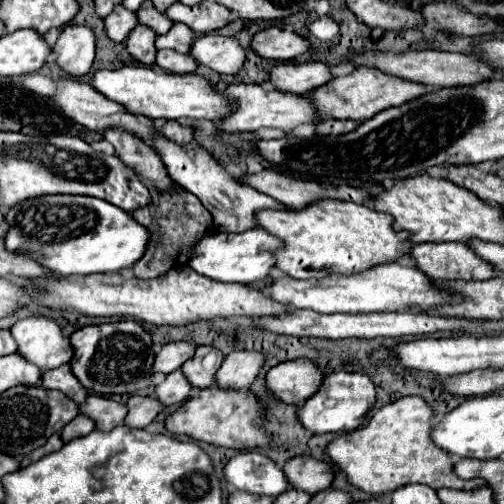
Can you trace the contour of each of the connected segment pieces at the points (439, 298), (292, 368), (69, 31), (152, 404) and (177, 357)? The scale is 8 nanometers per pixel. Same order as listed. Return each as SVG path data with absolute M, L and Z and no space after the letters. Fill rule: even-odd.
M382 263L364 273L352 273L344 277L324 277L324 279L292 279L292 277L272 277L266 289L266 297L276 303L284 303L292 309L314 309L318 313L372 313L372 311L408 311L412 305L422 305L432 309L436 305L456 301L458 297L448 293L438 293L432 289L432 281L420 273L416 267L400 263Z
M304 357L284 361L272 367L266 375L266 385L272 389L272 393L278 399L296 405L302 405L306 399L310 399L320 389L322 381L324 373L318 363Z
M68 25L64 27L58 43L54 45L58 53L58 65L74 77L82 77L92 69L96 57L96 35L92 27Z
M132 395L126 405L128 405L128 415L124 423L138 429L148 427L164 409L164 405L156 401L156 397L140 397L140 395Z
M192 341L166 343L162 347L162 351L156 355L154 371L158 371L158 373L172 373L172 371L180 369L184 365L184 361L188 361L188 357L192 357L194 351L196 351L196 345Z

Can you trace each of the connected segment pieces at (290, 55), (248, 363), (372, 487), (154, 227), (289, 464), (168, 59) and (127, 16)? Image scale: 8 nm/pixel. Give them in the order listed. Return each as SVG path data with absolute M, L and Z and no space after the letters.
M278 27L264 29L254 35L252 39L252 49L266 59L276 59L276 61L294 61L298 55L304 55L312 49L310 41L304 39L302 35Z
M260 351L228 353L220 371L216 373L216 385L224 389L246 389L258 377L264 363L266 355Z
M402 397L400 401L394 401L378 409L366 425L350 433L342 433L328 445L326 453L346 473L348 481L354 487L372 495L392 493L408 483L422 483L432 489L448 487L462 491L484 487L484 479L464 481L456 477L452 455L436 447L430 437L434 429L432 419L434 409L422 397Z
M174 187L170 191L154 191L152 203L132 211L130 215L150 233L146 253L140 261L136 261L136 265L132 265L132 273L138 279L154 279L168 273L172 267L182 265L188 259L190 247L206 235L212 223L212 215L208 213L208 209L182 187Z
M298 455L290 461L286 461L284 473L286 473L292 487L302 489L302 491L312 493L312 495L328 489L332 485L332 479L334 479L330 465L324 461L318 461L310 455L308 457Z
M160 49L156 55L156 65L160 65L168 73L196 73L198 63L192 55L182 55L170 49Z
M118 5L106 19L104 19L104 25L106 25L106 33L112 41L116 43L122 43L126 41L128 33L138 25L138 17L136 13L124 9L124 5Z

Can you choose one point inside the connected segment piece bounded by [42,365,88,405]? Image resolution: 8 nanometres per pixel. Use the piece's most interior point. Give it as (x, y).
(63, 379)

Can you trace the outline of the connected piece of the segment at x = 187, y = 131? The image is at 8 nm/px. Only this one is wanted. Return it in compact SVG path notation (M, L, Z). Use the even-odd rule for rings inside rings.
M156 119L154 123L156 123L154 125L156 133L168 137L170 141L176 141L178 145L186 145L188 141L192 141L192 129L190 127L182 127L176 121L160 121L160 119Z

